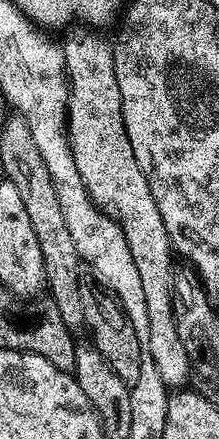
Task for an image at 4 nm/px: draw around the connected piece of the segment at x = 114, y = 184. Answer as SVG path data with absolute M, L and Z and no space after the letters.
M83 31L80 37L71 37L67 42L62 42L63 62L67 68L67 80L69 82L69 92L67 95L67 141L71 144L71 154L74 155L77 169L83 182L87 187L88 193L95 198L100 206L109 207L116 221L123 228L125 239L129 243L129 251L133 255L133 263L137 263L137 271L141 274L141 288L145 290L145 308L149 311L149 355L153 355L153 363L157 366L157 375L161 375L161 383L167 385L168 390L179 391L184 388L183 385L193 374L193 359L185 351L185 343L181 343L181 335L177 335L177 323L175 322L175 312L173 311L173 272L171 273L171 257L173 258L173 246L171 240L167 237L165 223L161 223L161 211L157 211L157 203L153 203L153 195L149 191L149 183L137 163L137 155L133 155L133 143L129 143L129 135L125 131L125 119L123 118L123 108L121 107L121 87L117 87L117 71L115 70L115 55L110 44L107 45L99 37L94 37L94 32Z

